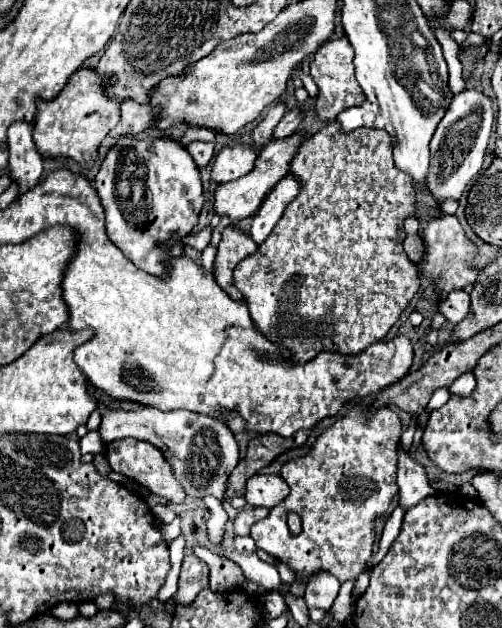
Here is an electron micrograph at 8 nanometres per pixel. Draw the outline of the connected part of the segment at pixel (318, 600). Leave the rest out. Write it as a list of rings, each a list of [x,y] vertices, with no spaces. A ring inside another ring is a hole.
[[[318,572],[310,578],[306,592],[304,592],[304,600],[308,608],[320,608],[320,610],[328,610],[340,590],[340,582],[328,574],[328,572]]]

